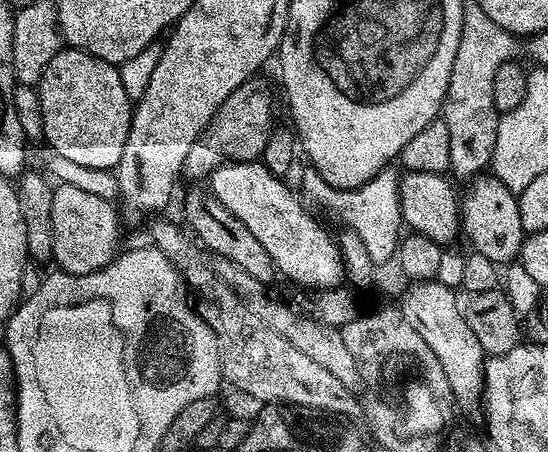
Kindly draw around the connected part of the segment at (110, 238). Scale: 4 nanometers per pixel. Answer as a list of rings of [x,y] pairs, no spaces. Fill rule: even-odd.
[[[60,184],[53,194],[53,260],[62,271],[80,276],[96,272],[120,251],[119,212],[110,200],[75,186]]]

